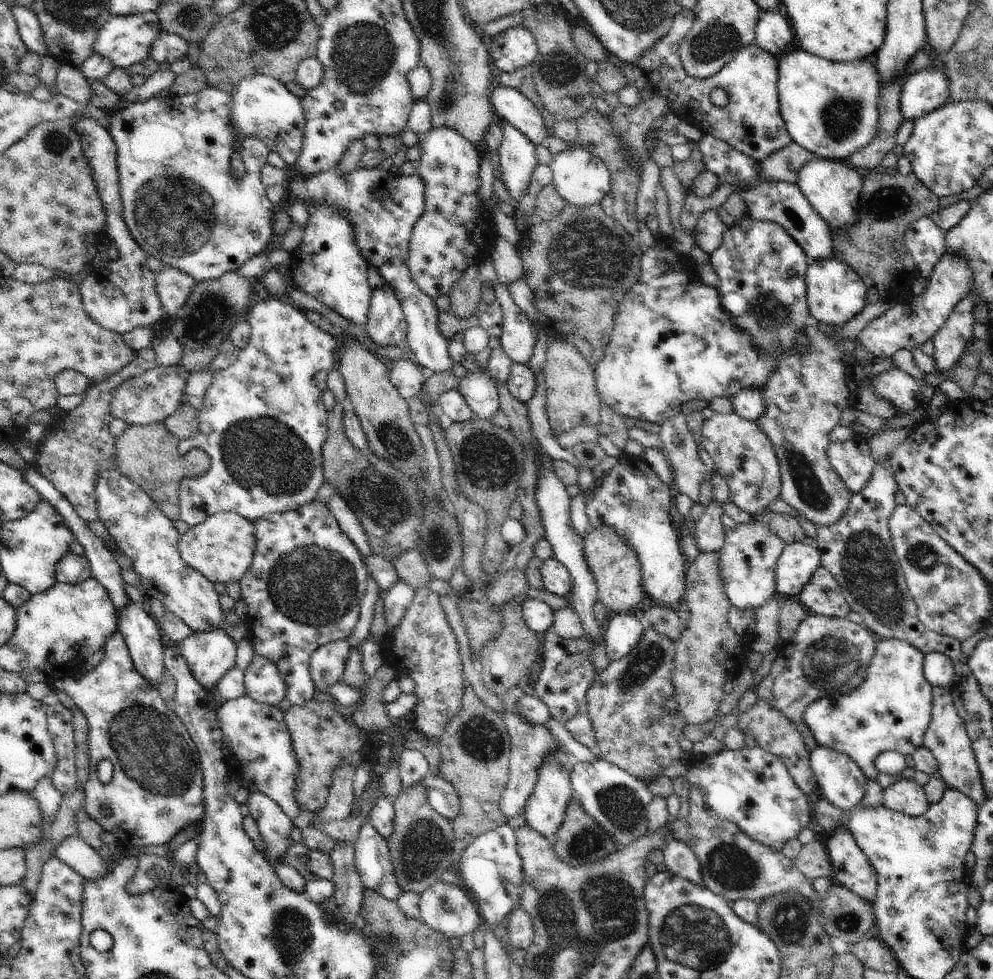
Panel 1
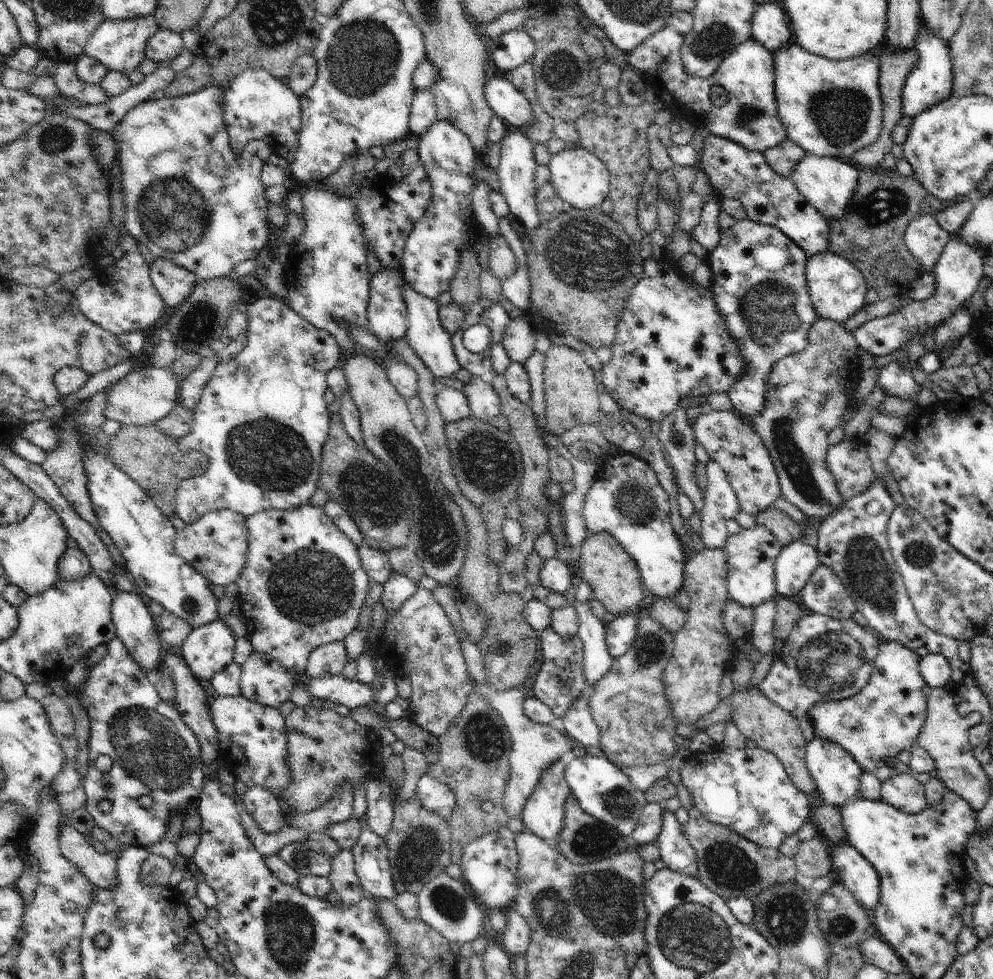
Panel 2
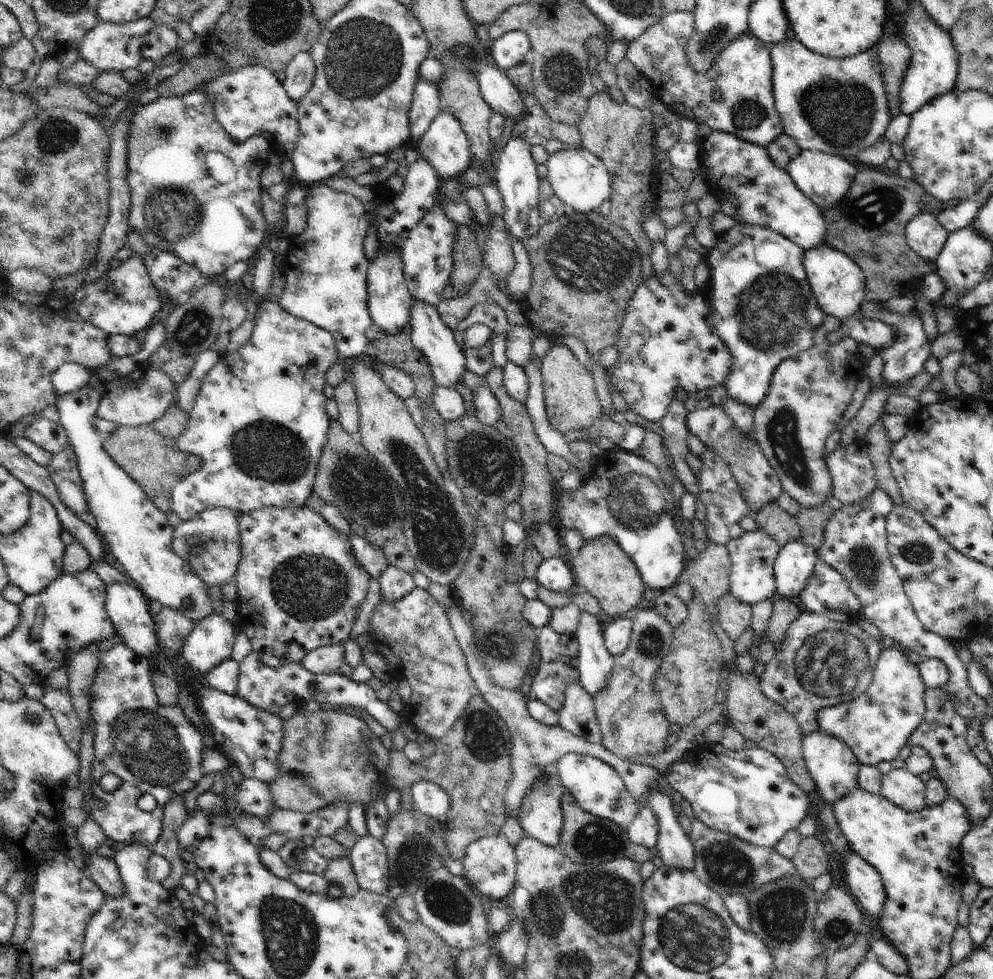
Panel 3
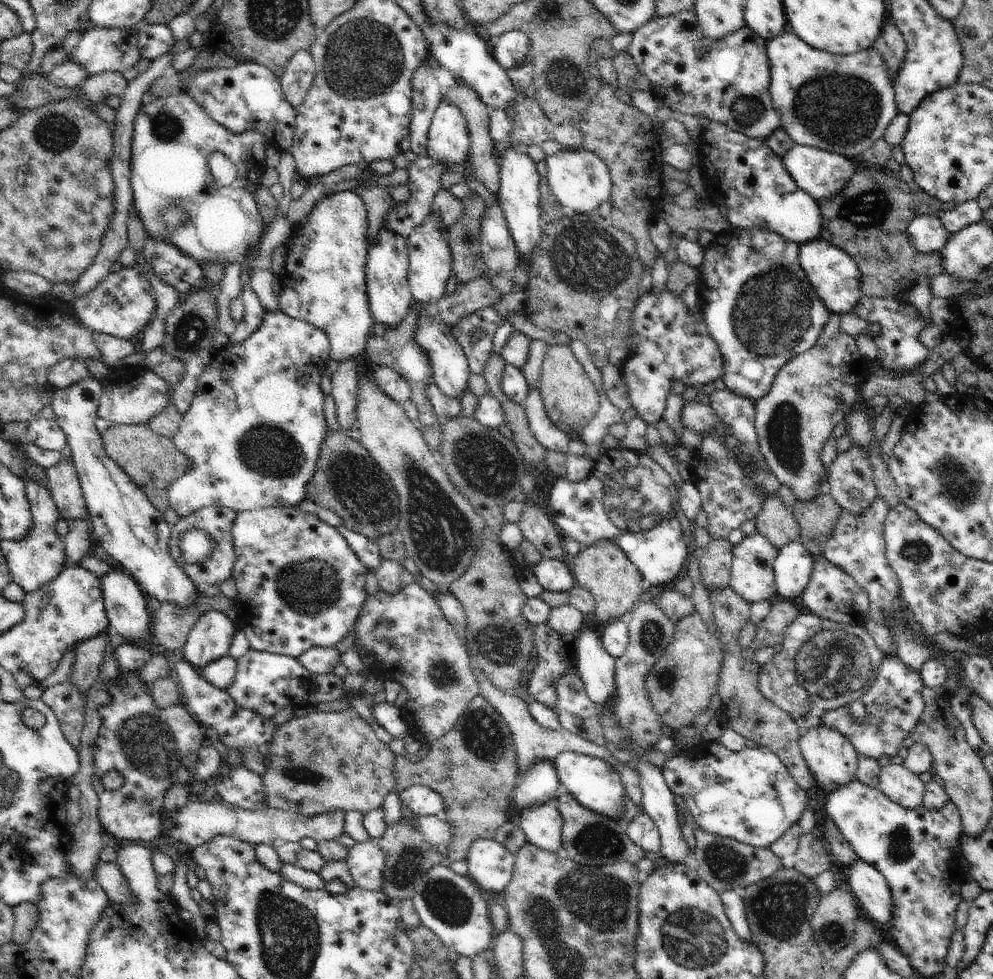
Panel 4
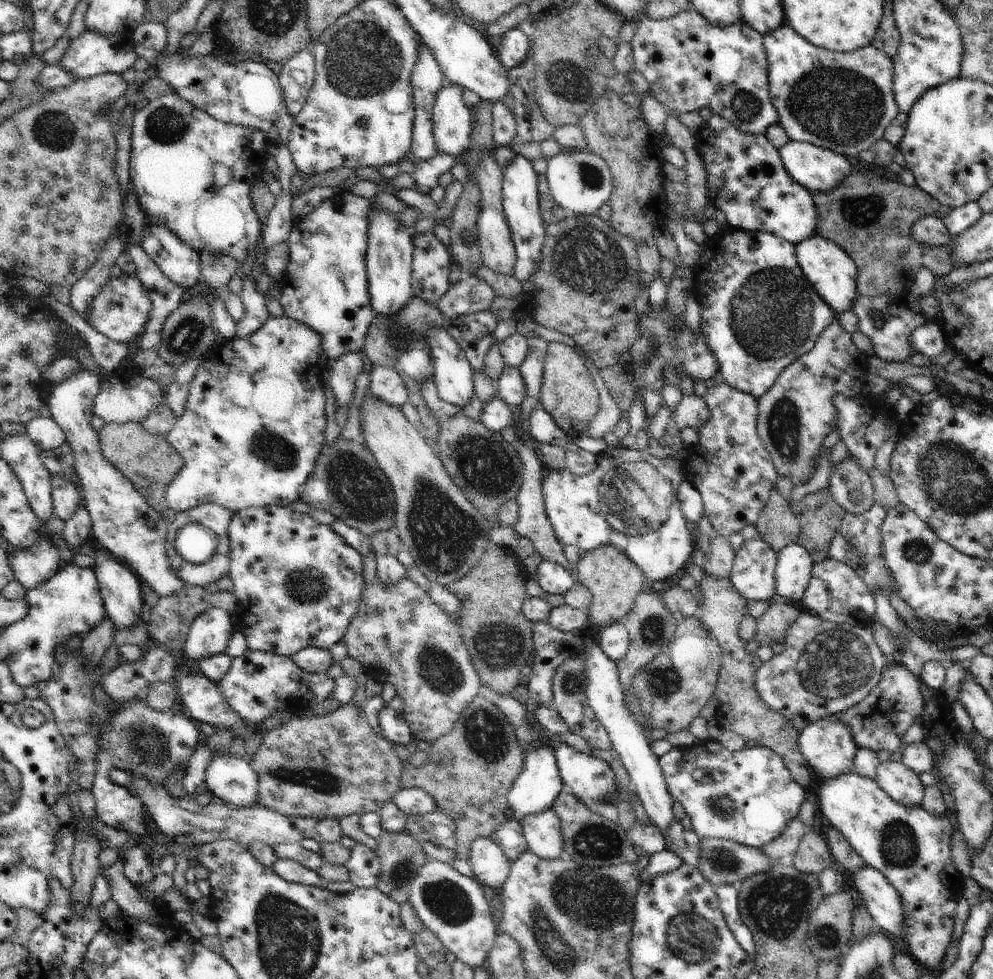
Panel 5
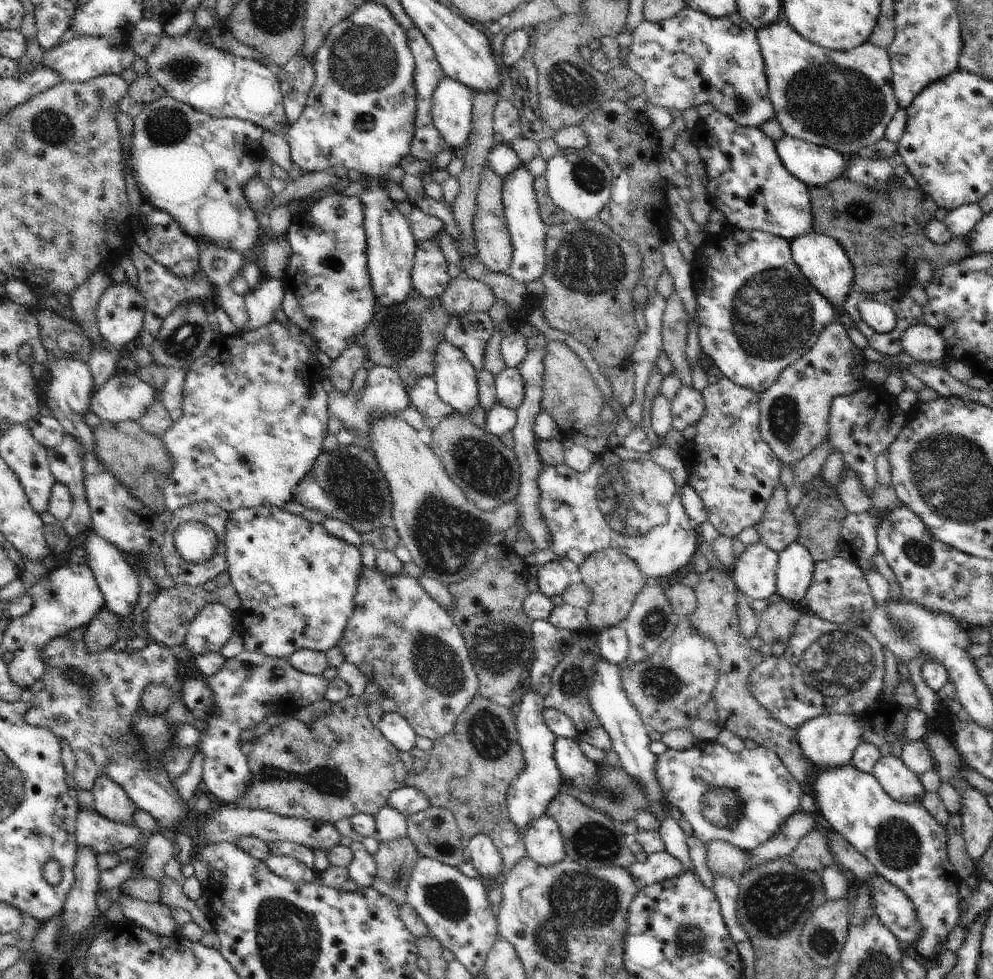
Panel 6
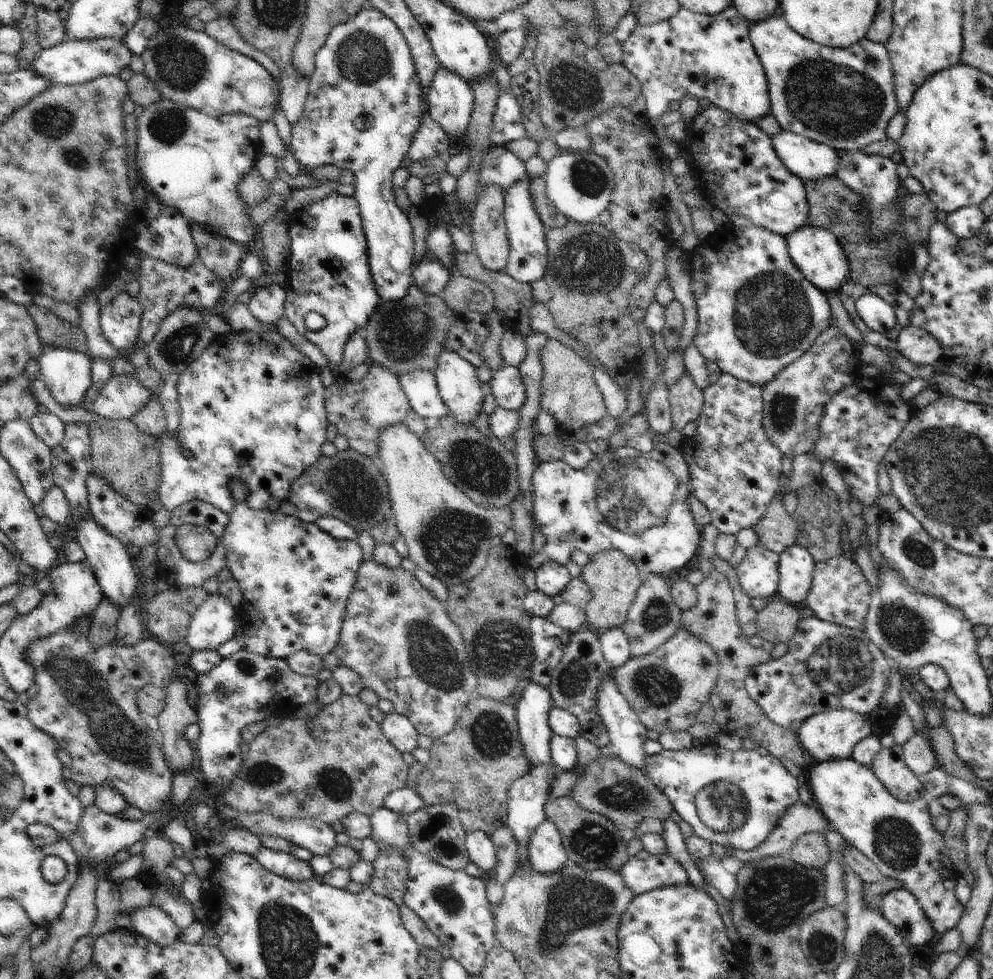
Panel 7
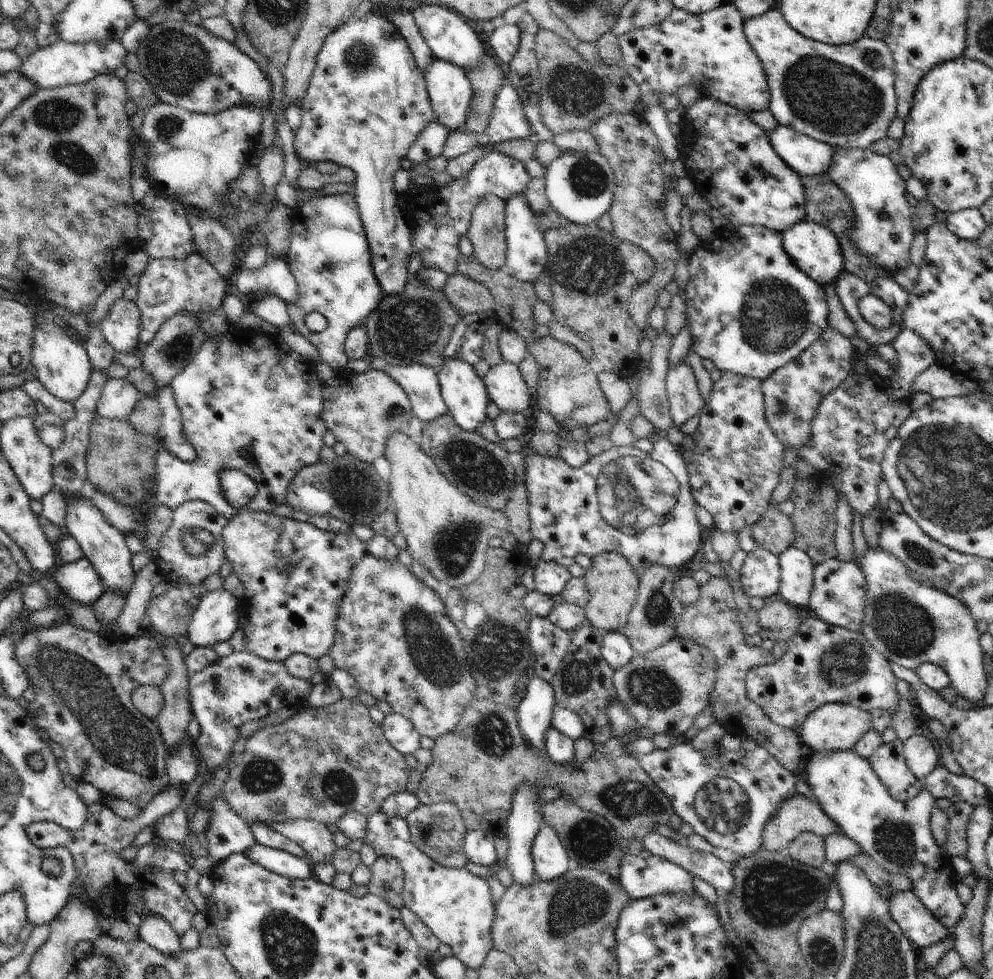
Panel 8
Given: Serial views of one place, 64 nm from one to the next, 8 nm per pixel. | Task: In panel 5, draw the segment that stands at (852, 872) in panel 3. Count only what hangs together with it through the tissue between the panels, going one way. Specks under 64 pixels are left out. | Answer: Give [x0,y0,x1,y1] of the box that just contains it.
[853,865,904,936]

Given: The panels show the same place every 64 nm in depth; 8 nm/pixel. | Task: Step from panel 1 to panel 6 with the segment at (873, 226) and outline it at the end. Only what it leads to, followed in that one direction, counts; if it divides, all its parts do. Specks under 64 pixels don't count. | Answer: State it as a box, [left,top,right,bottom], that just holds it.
[808,177,972,294]

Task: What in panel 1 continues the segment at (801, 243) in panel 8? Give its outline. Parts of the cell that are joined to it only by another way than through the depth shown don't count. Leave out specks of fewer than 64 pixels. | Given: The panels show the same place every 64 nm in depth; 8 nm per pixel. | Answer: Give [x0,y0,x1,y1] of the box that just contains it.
[805,258,868,328]

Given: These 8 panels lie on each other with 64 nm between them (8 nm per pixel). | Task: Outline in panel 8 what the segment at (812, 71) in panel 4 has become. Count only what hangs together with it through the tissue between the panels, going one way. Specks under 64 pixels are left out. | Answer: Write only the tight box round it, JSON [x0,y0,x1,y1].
[743,6,897,149]

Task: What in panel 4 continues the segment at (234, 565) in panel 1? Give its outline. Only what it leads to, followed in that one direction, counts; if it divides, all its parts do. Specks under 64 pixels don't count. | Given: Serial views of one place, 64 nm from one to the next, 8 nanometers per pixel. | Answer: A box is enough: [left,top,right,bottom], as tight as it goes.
[169,503,237,588]

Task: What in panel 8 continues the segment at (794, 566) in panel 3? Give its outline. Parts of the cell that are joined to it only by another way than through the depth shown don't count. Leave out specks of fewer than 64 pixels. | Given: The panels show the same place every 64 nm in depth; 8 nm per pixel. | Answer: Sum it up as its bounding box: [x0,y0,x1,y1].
[777,545,815,608]

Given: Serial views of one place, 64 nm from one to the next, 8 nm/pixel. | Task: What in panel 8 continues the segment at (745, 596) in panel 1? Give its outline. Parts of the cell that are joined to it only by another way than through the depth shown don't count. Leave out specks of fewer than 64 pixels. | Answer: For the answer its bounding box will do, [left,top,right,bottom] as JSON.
[740,546,781,600]

